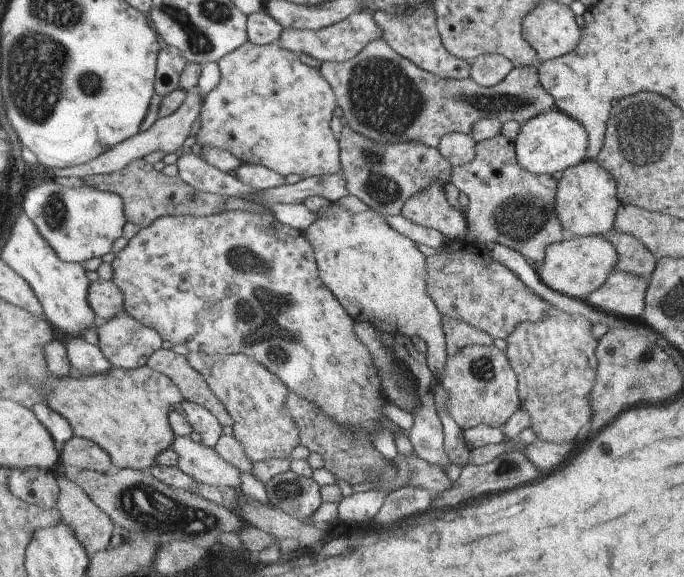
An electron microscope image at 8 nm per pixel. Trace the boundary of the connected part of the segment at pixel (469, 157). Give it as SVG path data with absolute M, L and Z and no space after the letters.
M449 133L438 146L441 154L450 160L453 168L473 162L477 153L474 136L467 133Z

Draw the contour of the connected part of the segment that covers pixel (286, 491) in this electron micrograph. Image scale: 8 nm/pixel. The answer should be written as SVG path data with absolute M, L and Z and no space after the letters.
M274 476L267 484L269 502L297 518L309 518L321 506L321 485L313 478L298 476L292 487L277 486L279 476Z

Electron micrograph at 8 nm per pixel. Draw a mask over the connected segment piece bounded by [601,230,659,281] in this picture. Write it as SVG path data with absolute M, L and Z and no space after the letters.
M615 230L601 236L607 237L617 247L620 261L615 271L627 271L650 281L659 261L642 242Z

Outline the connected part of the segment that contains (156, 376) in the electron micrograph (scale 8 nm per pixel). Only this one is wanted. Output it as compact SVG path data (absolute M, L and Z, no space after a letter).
M148 364L136 369L112 368L107 375L95 377L83 377L74 372L73 376L64 379L54 378L52 385L54 391L45 403L69 420L71 426L74 426L75 435L91 439L102 446L110 454L118 470L147 471L157 464L158 456L171 448L175 442L176 434L171 428L170 412L173 404L181 406L185 398L169 375L155 370Z

